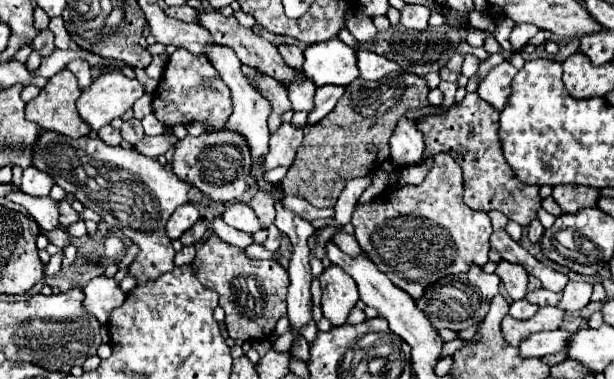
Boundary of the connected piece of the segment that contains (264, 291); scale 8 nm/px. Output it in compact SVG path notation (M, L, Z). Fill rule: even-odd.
M211 235L203 245L199 245L193 269L205 287L221 295L219 305L225 311L225 327L233 339L243 339L249 343L267 339L271 337L277 319L287 313L285 295L289 275L287 269L275 261L251 261L245 257L243 249L227 245L217 235Z

